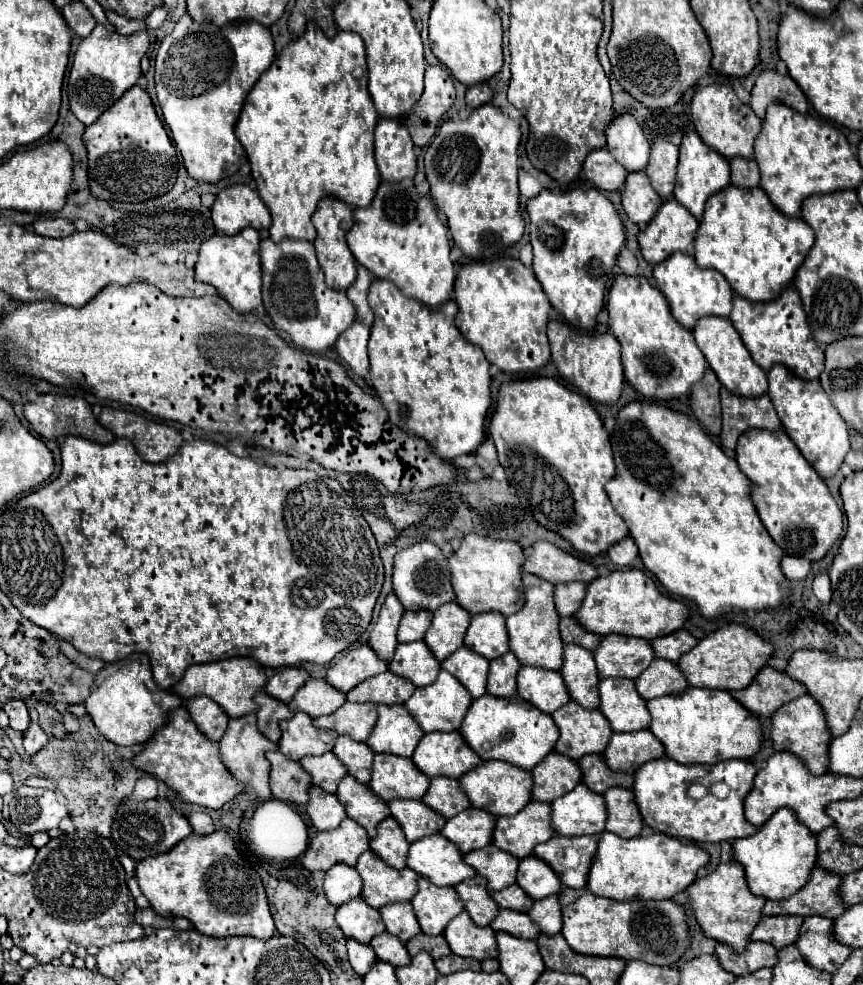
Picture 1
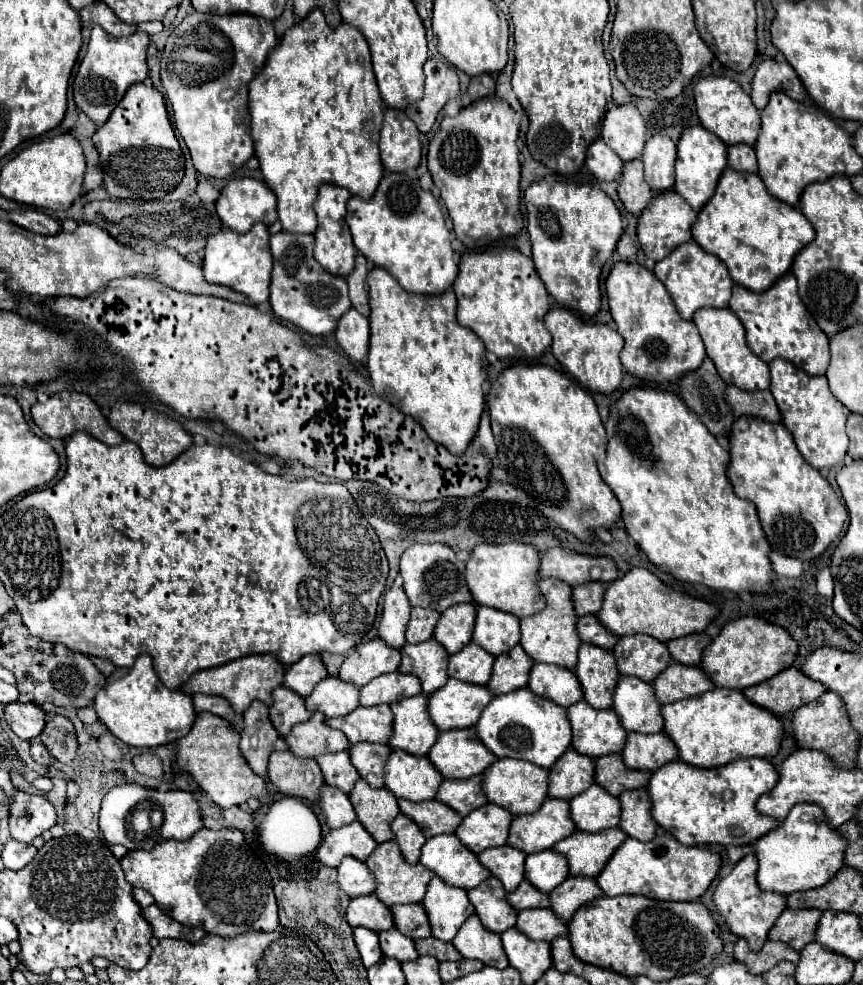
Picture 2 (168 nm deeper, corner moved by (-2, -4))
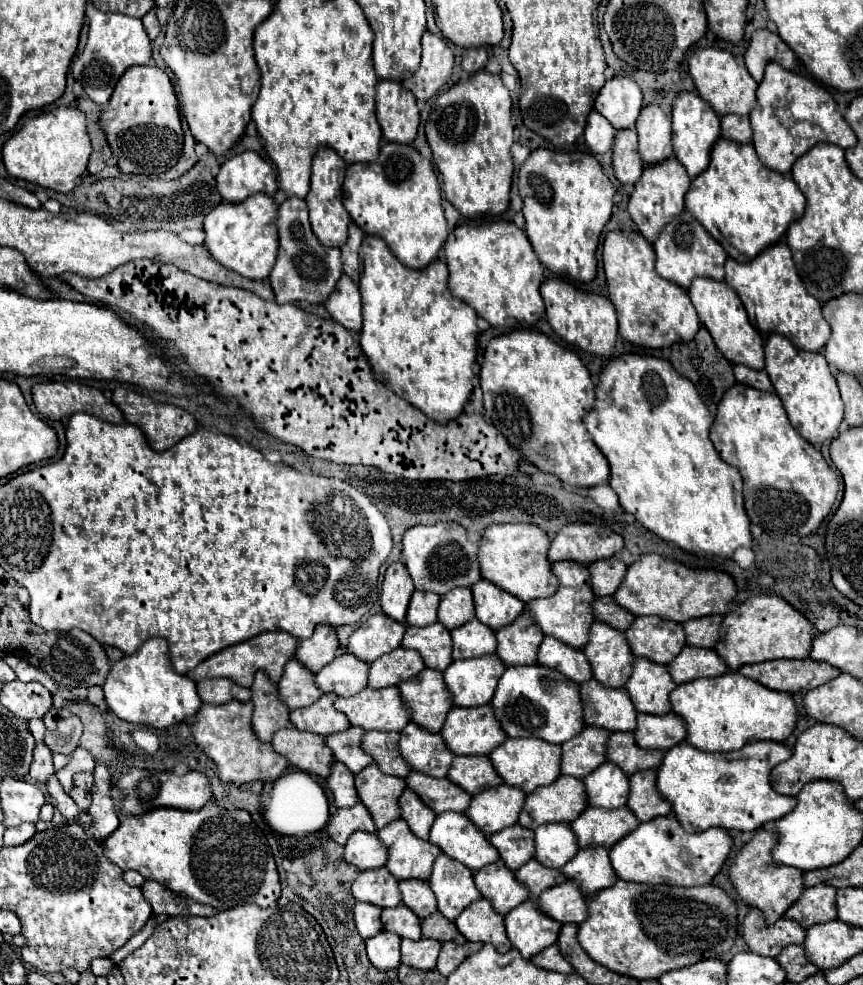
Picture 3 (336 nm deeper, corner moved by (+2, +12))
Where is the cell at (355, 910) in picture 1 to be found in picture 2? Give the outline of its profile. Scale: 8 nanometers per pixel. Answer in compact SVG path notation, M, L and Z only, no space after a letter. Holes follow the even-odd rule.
M372 894L352 898L346 910L346 918L350 928L368 928L376 934L394 928L394 918L390 908L386 908L378 898Z

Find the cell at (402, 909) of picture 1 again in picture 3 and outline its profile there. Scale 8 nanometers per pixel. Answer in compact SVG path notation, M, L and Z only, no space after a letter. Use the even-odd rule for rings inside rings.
M402 880L400 892L402 892L402 904L412 908L420 918L426 918L438 910L434 892L426 880Z

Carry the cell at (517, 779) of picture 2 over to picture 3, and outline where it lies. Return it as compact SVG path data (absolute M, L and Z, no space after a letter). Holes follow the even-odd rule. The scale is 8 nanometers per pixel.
M508 738L490 754L496 772L504 778L504 782L510 786L518 786L526 794L554 782L560 776L560 758L562 748L558 744L550 744L540 738Z

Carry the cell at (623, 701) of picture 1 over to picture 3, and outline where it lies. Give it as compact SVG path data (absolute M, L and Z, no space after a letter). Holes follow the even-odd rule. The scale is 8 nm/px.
M636 658L632 676L626 684L626 690L638 712L646 714L666 714L672 710L670 692L676 688L676 682L670 678L670 672L664 664L654 664L648 658Z

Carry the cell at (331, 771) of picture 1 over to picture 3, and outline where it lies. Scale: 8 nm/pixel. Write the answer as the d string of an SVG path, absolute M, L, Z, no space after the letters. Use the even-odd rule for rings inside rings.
M348 728L346 732L338 732L338 734L330 734L326 736L326 744L332 748L334 758L342 764L346 764L350 768L350 772L358 774L362 768L366 768L368 764L374 762L374 758L370 758L370 754L362 752L362 736L364 730L362 728Z

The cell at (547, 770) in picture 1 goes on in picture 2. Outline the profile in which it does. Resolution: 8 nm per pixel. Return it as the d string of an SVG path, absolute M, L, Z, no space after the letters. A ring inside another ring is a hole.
M568 748L550 768L548 796L572 800L580 792L584 792L592 782L594 782L594 758L582 756Z

